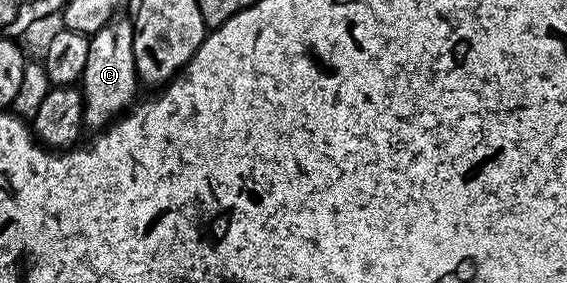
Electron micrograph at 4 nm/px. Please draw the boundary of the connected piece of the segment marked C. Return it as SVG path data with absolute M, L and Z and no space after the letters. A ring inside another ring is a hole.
M124 17L109 21L87 41L85 69L81 76L83 121L88 128L102 129L118 120L136 102L135 86L141 83L141 71L135 68L135 27Z

